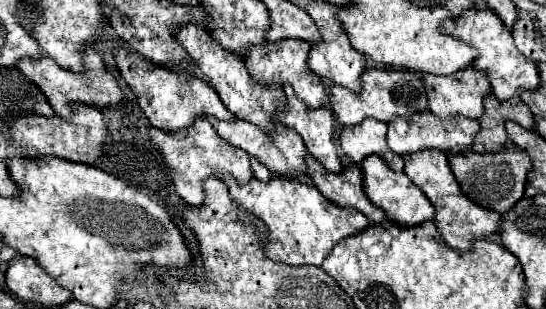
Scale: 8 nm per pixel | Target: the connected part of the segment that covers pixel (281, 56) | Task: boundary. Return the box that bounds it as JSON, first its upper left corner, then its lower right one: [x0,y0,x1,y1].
[246,39,326,107]

